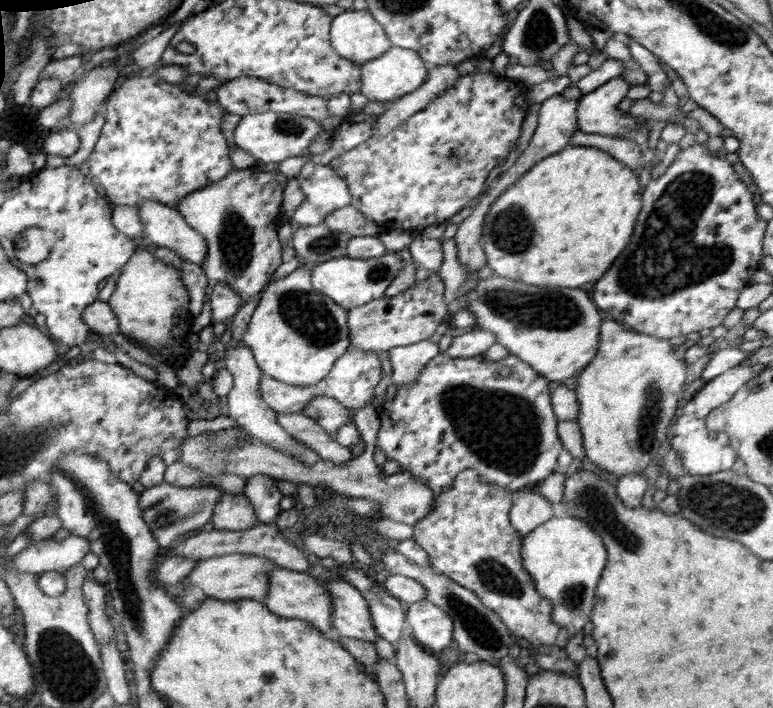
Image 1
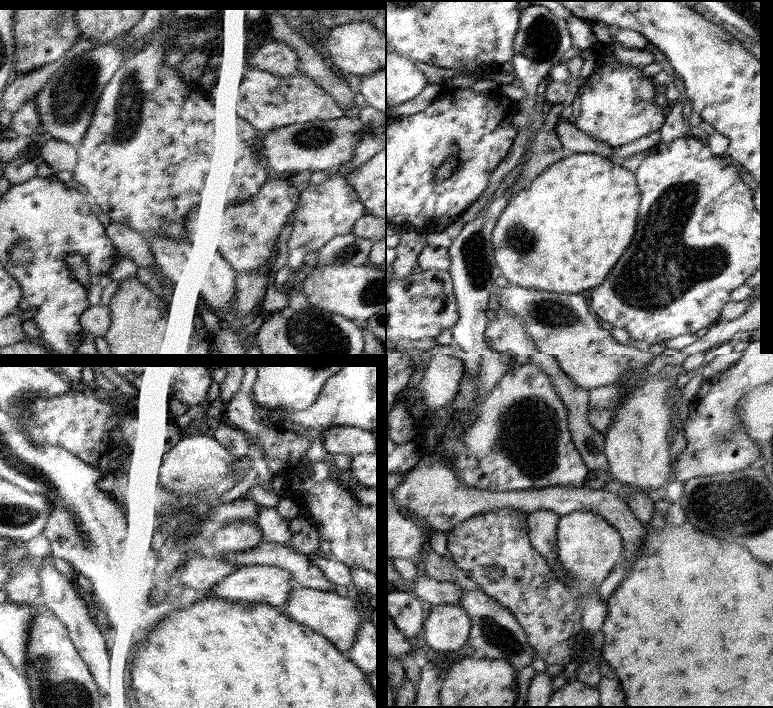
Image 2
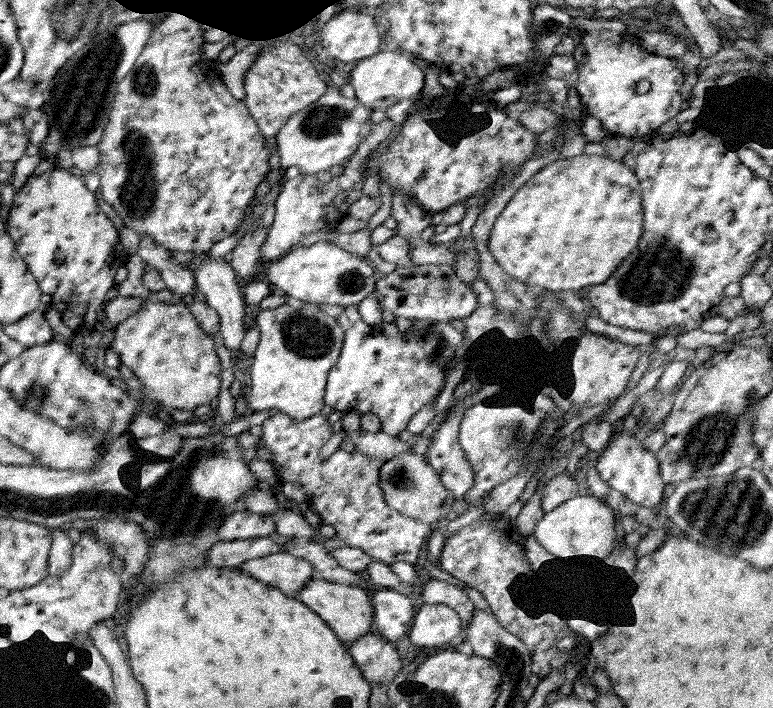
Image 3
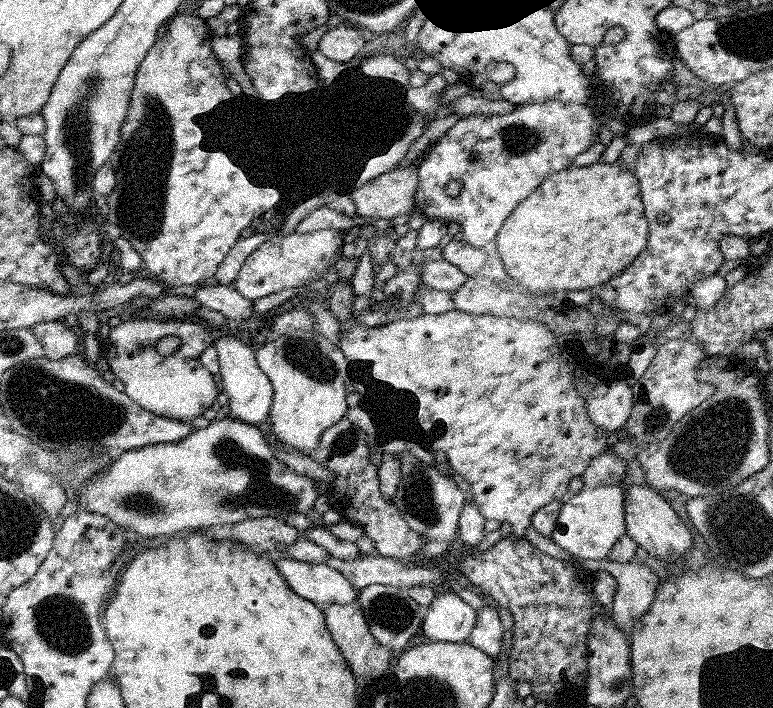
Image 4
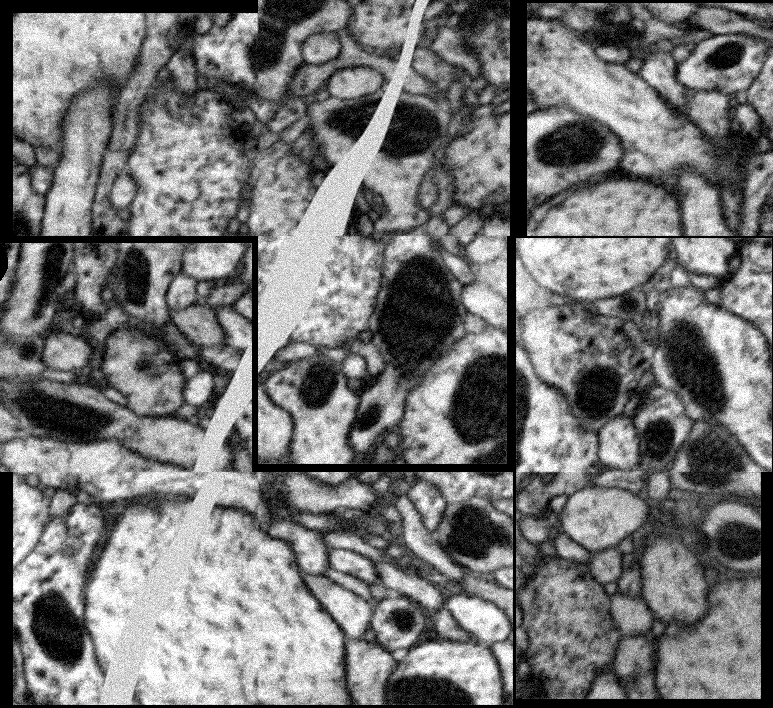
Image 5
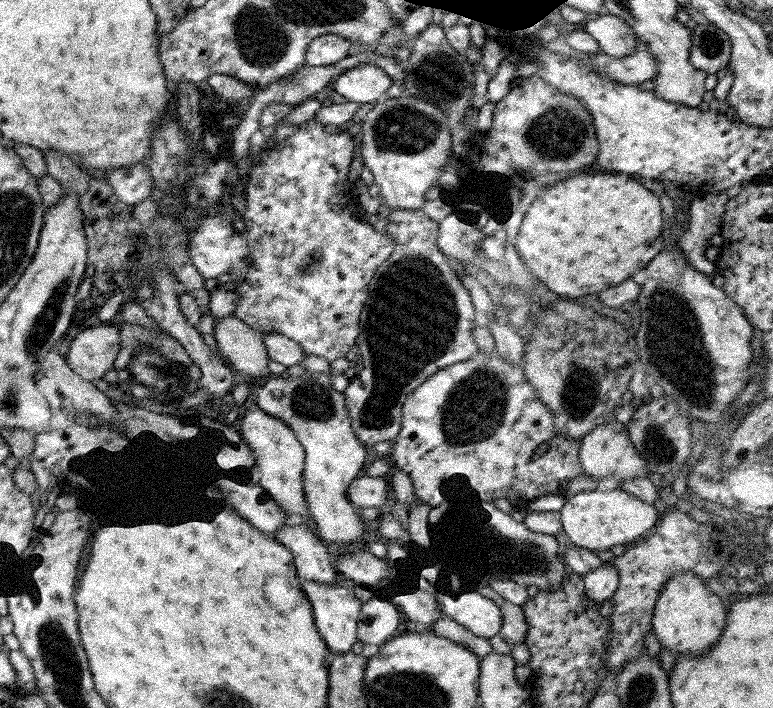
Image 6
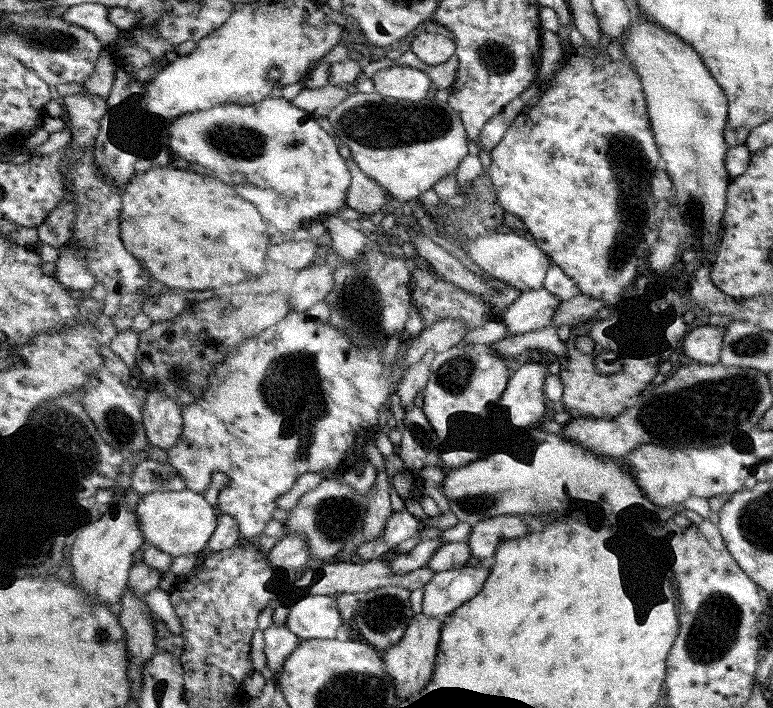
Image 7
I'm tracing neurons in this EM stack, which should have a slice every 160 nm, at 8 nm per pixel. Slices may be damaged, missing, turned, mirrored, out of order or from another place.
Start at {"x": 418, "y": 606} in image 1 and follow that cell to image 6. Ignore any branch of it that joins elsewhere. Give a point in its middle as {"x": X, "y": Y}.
{"x": 483, "y": 618}

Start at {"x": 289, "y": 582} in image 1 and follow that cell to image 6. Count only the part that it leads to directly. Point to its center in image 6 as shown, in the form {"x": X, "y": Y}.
{"x": 347, "y": 703}

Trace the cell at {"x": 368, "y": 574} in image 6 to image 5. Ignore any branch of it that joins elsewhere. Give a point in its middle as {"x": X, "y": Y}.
{"x": 352, "y": 563}

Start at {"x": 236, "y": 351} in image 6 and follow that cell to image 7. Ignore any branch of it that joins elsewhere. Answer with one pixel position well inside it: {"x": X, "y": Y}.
{"x": 569, "y": 313}

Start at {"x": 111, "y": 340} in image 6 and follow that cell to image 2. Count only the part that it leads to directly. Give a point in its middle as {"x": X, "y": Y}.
{"x": 8, "y": 332}

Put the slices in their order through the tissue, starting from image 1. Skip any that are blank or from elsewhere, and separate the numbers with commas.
1, 2, 3, 4, 7, 5, 6

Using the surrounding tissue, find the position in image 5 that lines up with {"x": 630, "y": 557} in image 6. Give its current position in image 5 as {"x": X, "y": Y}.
{"x": 628, "y": 552}

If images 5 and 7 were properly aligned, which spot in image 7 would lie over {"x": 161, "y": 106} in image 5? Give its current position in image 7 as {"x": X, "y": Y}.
{"x": 614, "y": 98}

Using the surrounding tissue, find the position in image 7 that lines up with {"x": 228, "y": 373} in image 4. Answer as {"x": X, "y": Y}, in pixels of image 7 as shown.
{"x": 544, "y": 373}

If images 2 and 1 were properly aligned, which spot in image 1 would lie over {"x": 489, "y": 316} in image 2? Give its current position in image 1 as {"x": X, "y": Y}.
{"x": 483, "y": 311}

